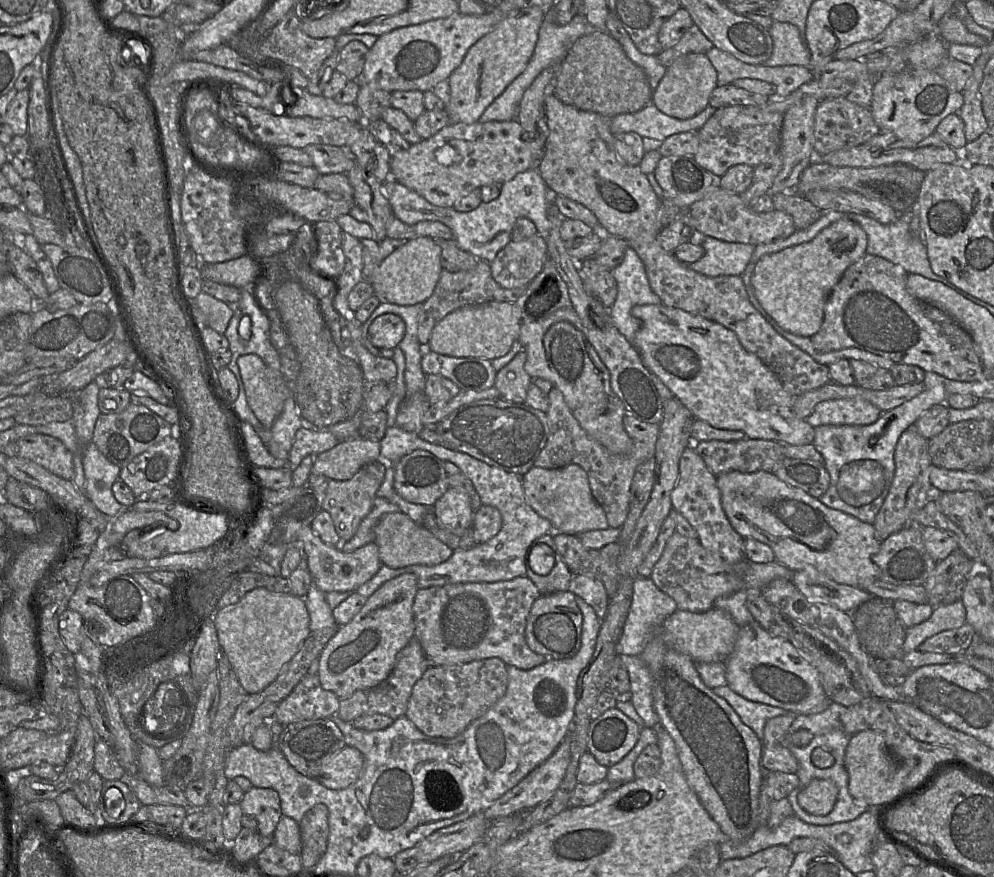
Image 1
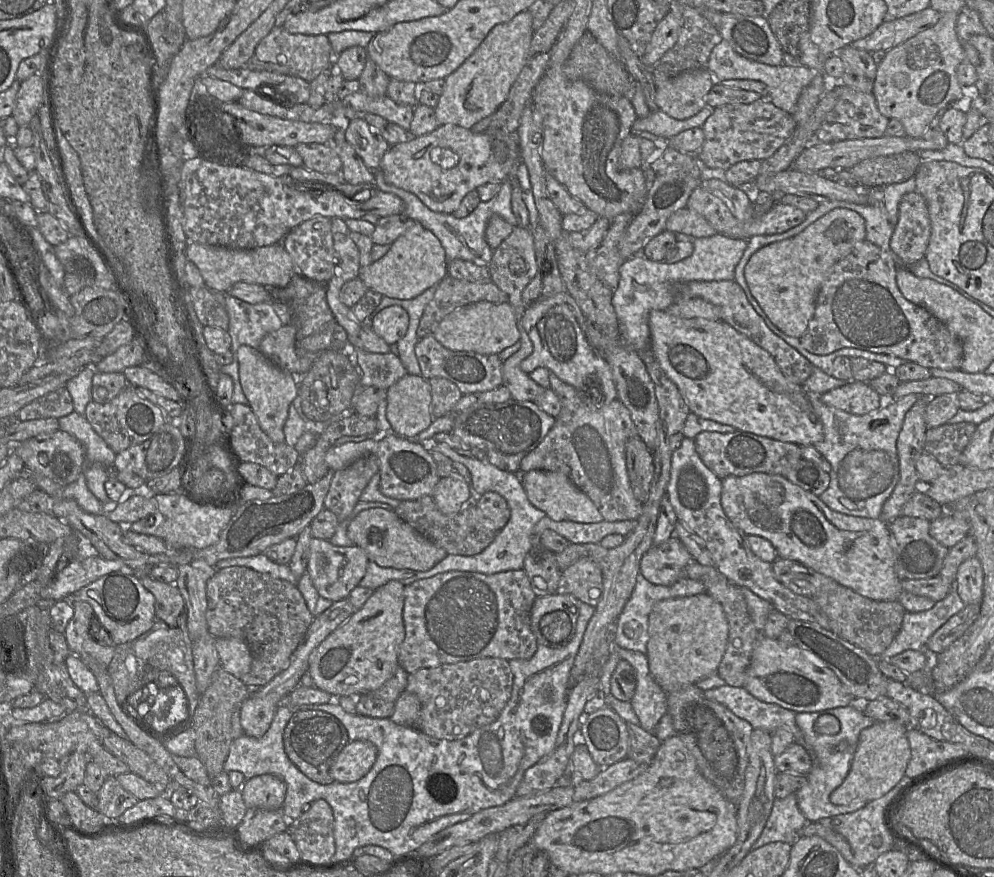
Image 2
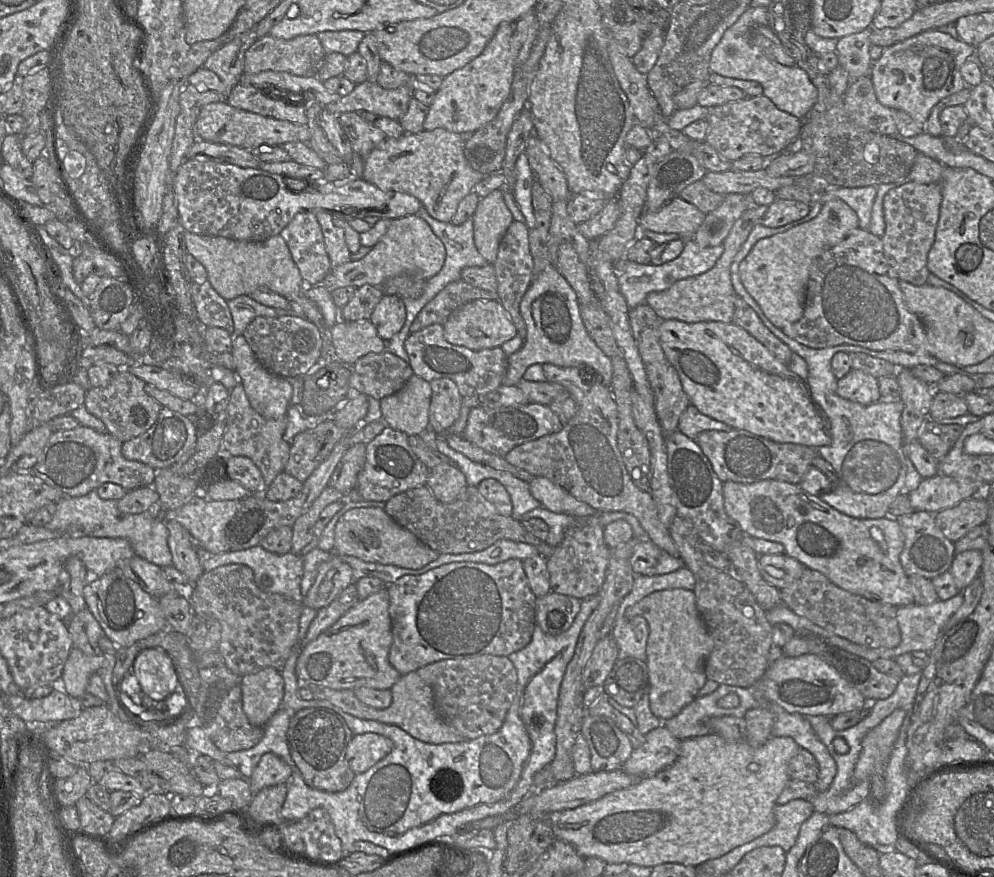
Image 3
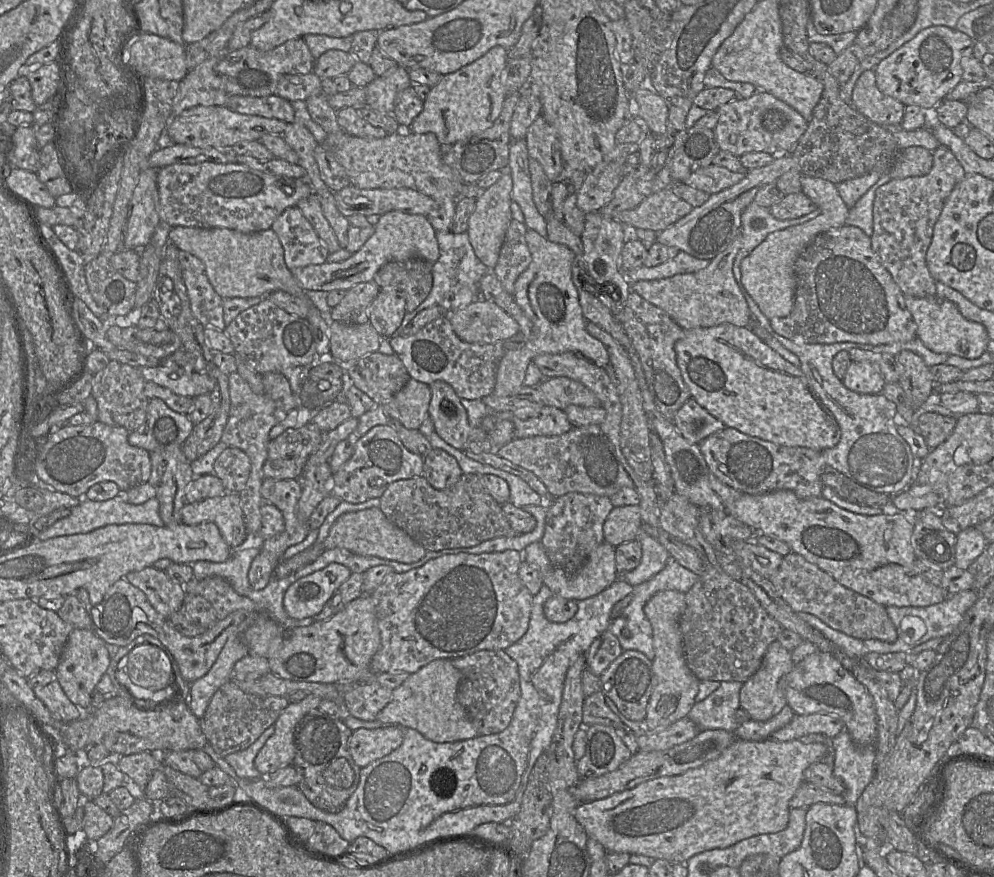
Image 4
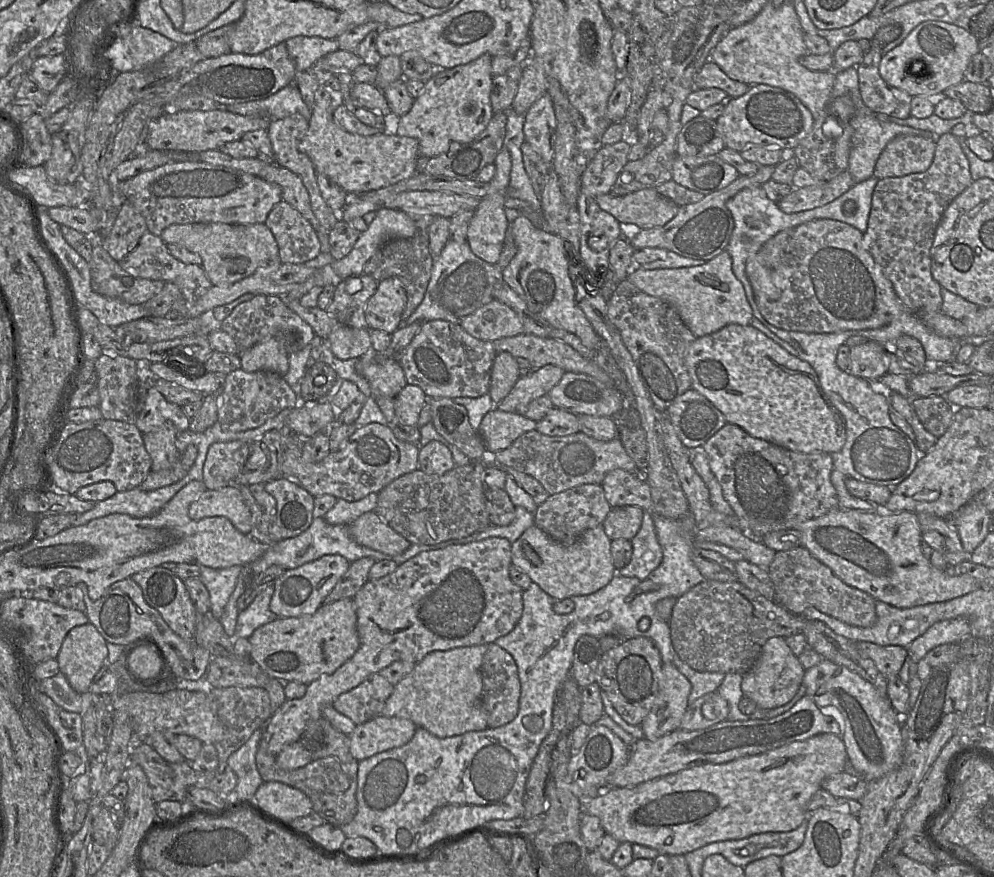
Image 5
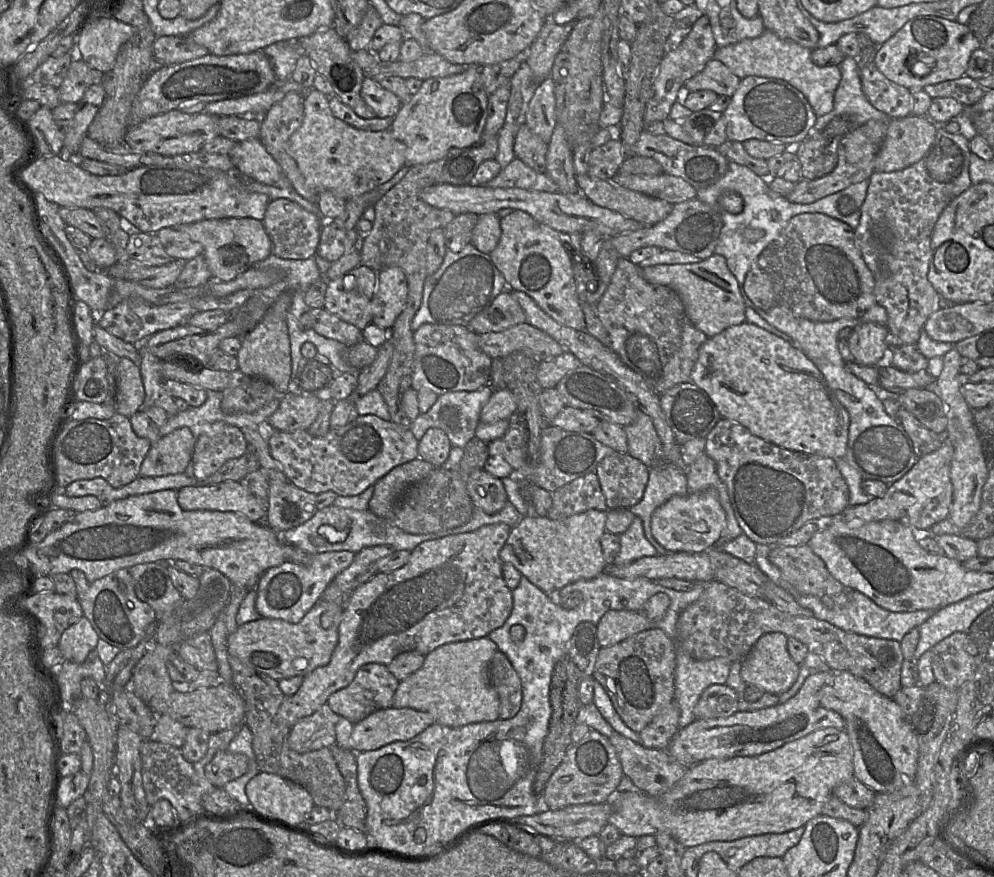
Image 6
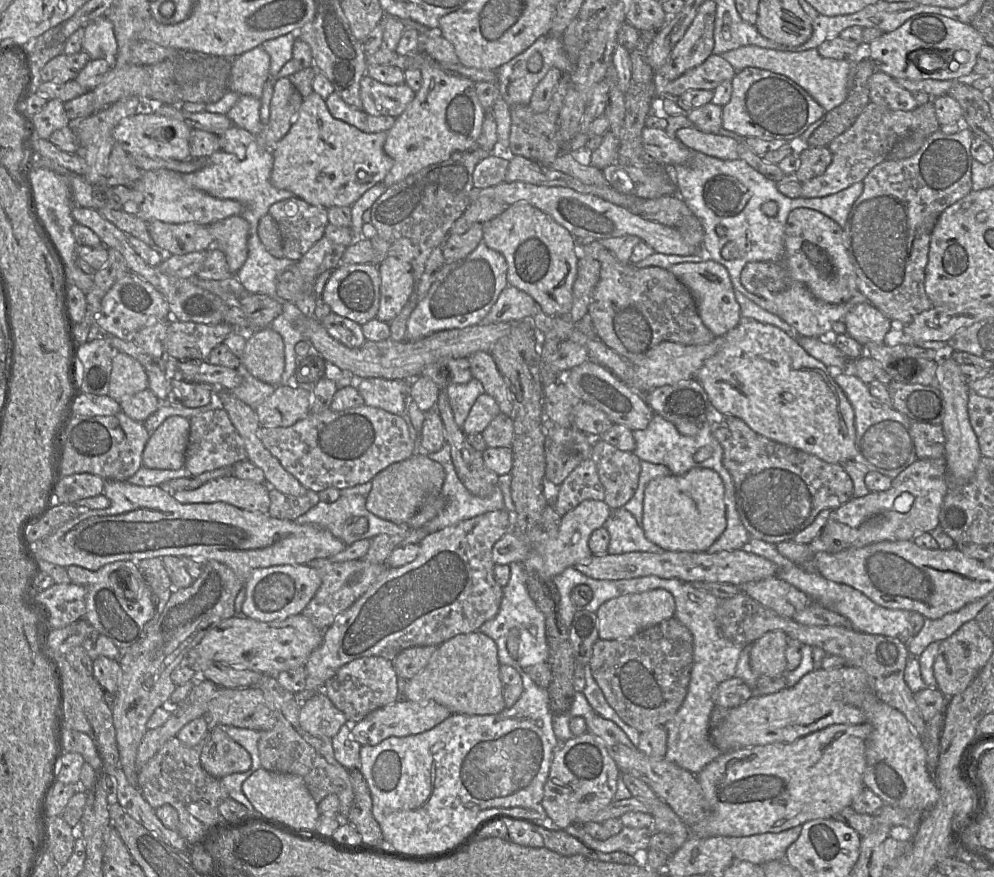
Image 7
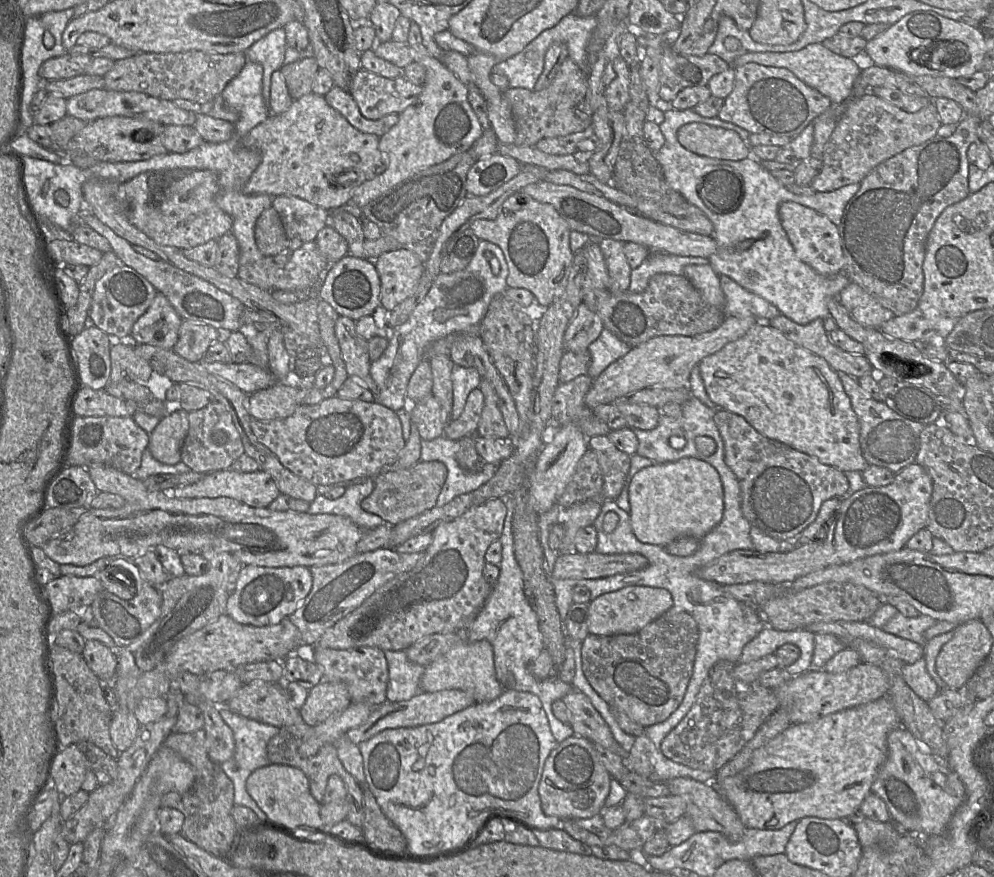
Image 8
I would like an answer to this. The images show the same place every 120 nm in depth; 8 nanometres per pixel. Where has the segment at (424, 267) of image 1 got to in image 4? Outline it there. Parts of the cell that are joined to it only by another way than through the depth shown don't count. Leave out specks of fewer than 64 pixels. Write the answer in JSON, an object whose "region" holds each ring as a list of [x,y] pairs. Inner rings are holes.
{"region":[[[390,211],[379,217],[374,228],[373,235],[347,260],[291,269],[293,276],[304,290],[347,291],[361,282],[372,281],[376,272],[387,262],[401,262],[418,257],[433,264],[439,259],[436,231],[424,215]]]}

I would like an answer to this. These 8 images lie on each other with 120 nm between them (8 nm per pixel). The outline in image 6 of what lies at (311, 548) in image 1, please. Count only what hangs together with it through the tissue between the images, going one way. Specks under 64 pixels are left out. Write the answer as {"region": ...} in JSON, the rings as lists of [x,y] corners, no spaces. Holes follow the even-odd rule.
{"region":[[[336,551],[315,554],[307,565],[285,561],[266,570],[258,579],[255,590],[255,607],[261,618],[280,619],[290,623],[299,622],[321,599],[326,587],[353,561],[355,553]]]}

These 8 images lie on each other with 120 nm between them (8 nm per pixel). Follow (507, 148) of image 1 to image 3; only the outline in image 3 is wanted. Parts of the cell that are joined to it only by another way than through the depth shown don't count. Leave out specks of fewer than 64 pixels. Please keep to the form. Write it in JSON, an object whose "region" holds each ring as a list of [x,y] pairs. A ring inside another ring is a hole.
{"region":[[[441,128],[417,134],[404,133],[397,139],[386,138],[363,159],[362,179],[383,191],[391,190],[412,195],[421,202],[431,217],[450,223],[460,201],[485,177],[468,164],[464,156],[464,145],[465,141],[460,134]]]}

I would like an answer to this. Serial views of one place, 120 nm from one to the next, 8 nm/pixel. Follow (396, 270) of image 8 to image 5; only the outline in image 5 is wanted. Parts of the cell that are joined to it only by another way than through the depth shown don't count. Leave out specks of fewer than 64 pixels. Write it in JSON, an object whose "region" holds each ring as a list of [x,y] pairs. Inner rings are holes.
{"region":[[[387,278],[378,282],[375,293],[365,304],[364,314],[368,329],[377,329],[388,334],[394,333],[401,323],[401,315],[407,303],[403,284],[397,278]]]}

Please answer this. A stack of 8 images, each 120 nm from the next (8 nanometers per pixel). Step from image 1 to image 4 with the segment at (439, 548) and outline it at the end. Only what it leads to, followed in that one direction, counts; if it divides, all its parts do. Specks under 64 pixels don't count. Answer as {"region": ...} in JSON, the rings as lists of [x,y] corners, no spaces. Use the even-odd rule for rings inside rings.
{"region":[[[379,508],[342,514],[333,524],[328,537],[320,544],[316,542],[301,553],[288,560],[282,560],[274,569],[274,576],[281,579],[293,577],[304,566],[312,563],[322,553],[334,548],[344,548],[362,556],[375,556],[401,563],[419,561],[427,550],[404,530],[390,522]]]}

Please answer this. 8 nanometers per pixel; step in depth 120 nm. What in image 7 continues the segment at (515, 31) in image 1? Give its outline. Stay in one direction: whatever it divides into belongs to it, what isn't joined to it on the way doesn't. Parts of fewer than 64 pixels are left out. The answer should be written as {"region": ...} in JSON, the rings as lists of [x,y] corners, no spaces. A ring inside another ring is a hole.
{"region":[[[432,59],[425,60],[420,72],[421,88],[416,92],[414,99],[404,112],[395,119],[392,128],[387,131],[383,150],[394,162],[382,181],[387,188],[427,166],[449,159],[454,152],[472,147],[476,144],[482,131],[486,112],[477,97],[474,81],[447,73],[439,63]]]}

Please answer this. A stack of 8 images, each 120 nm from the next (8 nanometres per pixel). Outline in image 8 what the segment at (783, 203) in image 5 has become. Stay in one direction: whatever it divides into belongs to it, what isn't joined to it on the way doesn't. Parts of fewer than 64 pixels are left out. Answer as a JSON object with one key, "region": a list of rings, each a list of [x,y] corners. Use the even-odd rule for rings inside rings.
{"region":[[[867,92],[848,102],[843,115],[825,145],[822,169],[810,186],[815,192],[831,192],[860,183],[877,165],[937,135],[942,125],[934,100],[916,113],[908,113]]]}

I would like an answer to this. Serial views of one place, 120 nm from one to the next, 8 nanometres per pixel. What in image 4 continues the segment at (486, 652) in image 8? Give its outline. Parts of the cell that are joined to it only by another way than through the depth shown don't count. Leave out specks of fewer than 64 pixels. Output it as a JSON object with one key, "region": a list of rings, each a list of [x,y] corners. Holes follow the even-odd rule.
{"region":[[[436,659],[410,674],[397,688],[393,689],[389,703],[378,713],[376,720],[384,724],[406,726],[420,732],[425,738],[437,742],[455,742],[478,736],[473,723],[458,701],[461,673],[452,664],[452,659]]]}

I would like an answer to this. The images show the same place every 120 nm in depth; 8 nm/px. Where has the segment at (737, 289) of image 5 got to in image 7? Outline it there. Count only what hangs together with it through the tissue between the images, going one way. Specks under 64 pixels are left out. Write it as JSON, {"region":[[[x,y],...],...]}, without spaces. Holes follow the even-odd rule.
{"region":[[[705,259],[701,263],[679,263],[668,269],[690,290],[704,325],[715,337],[724,336],[742,320],[739,303],[735,298],[727,269],[720,263]]]}

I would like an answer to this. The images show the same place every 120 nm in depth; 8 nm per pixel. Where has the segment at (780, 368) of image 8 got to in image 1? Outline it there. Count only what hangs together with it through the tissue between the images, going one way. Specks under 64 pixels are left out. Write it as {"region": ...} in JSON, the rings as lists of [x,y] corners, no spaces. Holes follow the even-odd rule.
{"region":[[[664,304],[636,305],[632,308],[631,313],[642,322],[640,329],[635,335],[633,345],[638,350],[644,365],[650,372],[656,374],[661,379],[667,388],[691,411],[696,419],[706,421],[714,428],[743,431],[746,434],[746,438],[750,439],[773,440],[784,445],[806,445],[813,443],[815,438],[814,427],[806,419],[801,419],[795,415],[793,409],[794,397],[784,389],[776,374],[758,356],[748,352],[741,345],[735,332],[712,320],[695,316],[684,310],[668,307]]]}

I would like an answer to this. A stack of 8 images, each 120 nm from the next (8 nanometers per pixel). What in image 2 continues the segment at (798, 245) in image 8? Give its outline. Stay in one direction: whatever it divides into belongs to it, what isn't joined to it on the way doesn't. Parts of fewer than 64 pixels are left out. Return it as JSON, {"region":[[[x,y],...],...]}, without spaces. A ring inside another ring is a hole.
{"region":[[[863,240],[839,260],[830,270],[819,290],[815,313],[806,332],[799,338],[810,353],[828,355],[842,348],[856,348],[896,356],[928,369],[959,370],[964,351],[961,341],[926,308],[907,300],[897,286],[899,263],[893,253]]]}

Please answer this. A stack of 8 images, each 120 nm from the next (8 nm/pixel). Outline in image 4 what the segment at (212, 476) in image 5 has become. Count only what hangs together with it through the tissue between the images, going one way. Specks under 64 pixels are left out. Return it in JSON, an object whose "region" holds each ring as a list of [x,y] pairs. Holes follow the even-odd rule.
{"region":[[[227,447],[214,462],[214,474],[221,480],[226,492],[239,494],[245,488],[250,472],[250,459],[239,448]]]}

